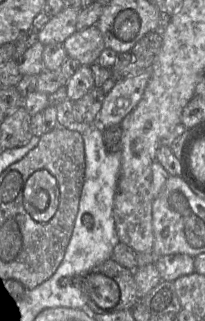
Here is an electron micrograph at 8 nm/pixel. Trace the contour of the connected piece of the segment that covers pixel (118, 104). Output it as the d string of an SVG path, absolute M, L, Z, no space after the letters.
M144 71L137 76L116 82L106 94L97 117L97 124L102 128L120 125L141 100L151 77L151 71Z

